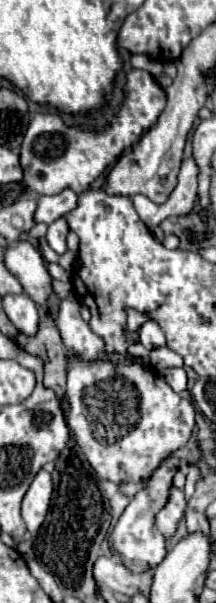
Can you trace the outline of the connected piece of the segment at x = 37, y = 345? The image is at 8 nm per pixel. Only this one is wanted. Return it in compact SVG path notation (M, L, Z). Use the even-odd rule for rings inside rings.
M43 313L39 321L39 331L35 335L17 335L17 343L29 351L31 355L37 355L45 361L45 387L57 391L61 395L63 411L67 415L67 401L65 401L65 347L59 335L59 329L55 325L53 313Z

